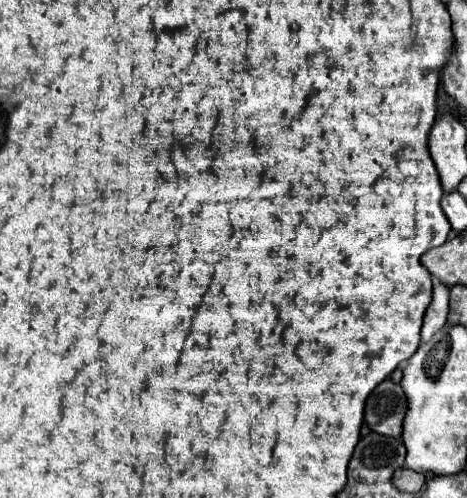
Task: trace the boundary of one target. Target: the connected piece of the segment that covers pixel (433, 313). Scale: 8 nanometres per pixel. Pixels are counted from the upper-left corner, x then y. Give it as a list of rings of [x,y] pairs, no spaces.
[[[435,281],[433,283],[433,301],[427,307],[425,323],[421,329],[421,343],[429,341],[437,331],[443,329],[447,313],[449,313],[449,289],[443,283]]]

